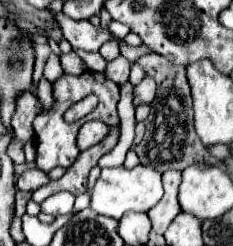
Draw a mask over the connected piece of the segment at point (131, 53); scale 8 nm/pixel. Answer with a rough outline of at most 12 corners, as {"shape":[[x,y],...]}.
{"shape":[[120,40],[120,52],[134,62],[138,56],[150,52],[146,46],[126,46]]}

